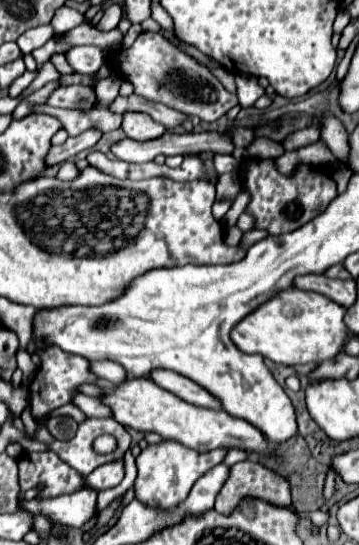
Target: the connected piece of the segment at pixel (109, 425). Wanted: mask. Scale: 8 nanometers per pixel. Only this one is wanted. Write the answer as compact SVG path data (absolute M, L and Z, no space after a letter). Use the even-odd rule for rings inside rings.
M105 417L105 419L85 419L83 423L79 423L79 429L77 429L75 437L69 439L69 441L57 441L57 439L53 439L53 437L49 435L49 431L47 431L45 427L41 427L41 423L43 423L43 419L39 421L39 429L37 429L35 439L47 443L67 465L71 465L73 469L77 469L77 473L81 473L83 477L87 477L95 467L99 467L99 465L103 465L103 463L121 459L123 453L129 449L129 433L125 431L125 427L121 427L121 425L119 425L115 419L111 419L111 417ZM99 435L113 435L113 437L117 439L117 447L115 447L113 453L101 455L101 453L97 453L97 451L93 449L93 441L95 441Z

